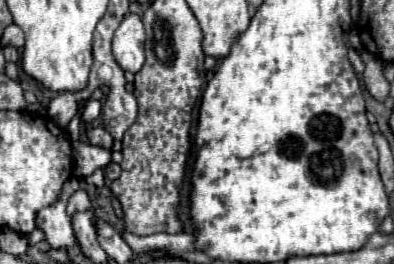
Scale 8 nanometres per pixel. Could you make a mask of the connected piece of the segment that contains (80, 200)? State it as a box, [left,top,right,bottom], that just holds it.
[68,190,92,216]

